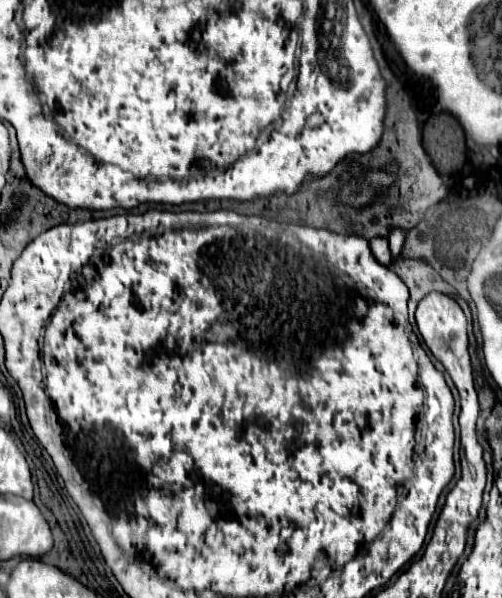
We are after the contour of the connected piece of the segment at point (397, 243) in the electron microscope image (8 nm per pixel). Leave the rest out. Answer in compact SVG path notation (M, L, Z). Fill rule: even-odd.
M397 230L397 232L391 232L389 234L389 246L391 246L391 254L393 256L399 256L399 252L401 252L401 246L403 246L403 238L405 238L405 234L401 232L401 230Z

